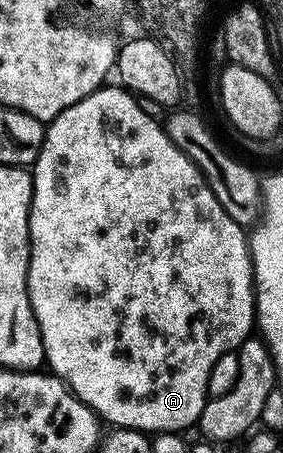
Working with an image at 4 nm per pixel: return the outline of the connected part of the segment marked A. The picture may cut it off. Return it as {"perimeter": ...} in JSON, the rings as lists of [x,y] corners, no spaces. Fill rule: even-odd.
{"perimeter":[[[102,87],[91,95],[79,99],[79,103],[67,107],[67,111],[63,111],[58,117],[54,117],[52,121],[48,122],[45,138],[43,139],[43,147],[39,151],[36,161],[31,166],[33,175],[33,202],[29,208],[29,298],[31,299],[33,314],[39,323],[39,331],[43,339],[45,360],[48,368],[53,368],[50,370],[69,386],[73,396],[81,400],[83,404],[89,406],[102,422],[108,423],[110,421],[113,427],[120,427],[122,429],[136,429],[138,431],[150,431],[149,429],[153,429],[152,432],[154,434],[185,431],[188,425],[196,426],[200,422],[201,412],[211,393],[211,390],[209,390],[209,376],[212,375],[213,368],[220,363],[221,356],[229,352],[229,354],[232,354],[234,351],[240,349],[245,338],[250,336],[251,330],[254,328],[255,286],[253,283],[251,245],[247,240],[246,230],[239,223],[235,223],[235,219],[231,219],[231,215],[227,215],[227,211],[223,211],[219,199],[215,199],[211,187],[205,181],[205,176],[194,167],[193,160],[183,151],[179,151],[179,147],[175,147],[175,143],[171,143],[171,139],[165,134],[162,122],[151,119],[151,115],[147,115],[147,111],[143,111],[141,101],[134,94],[130,93],[128,89],[124,87],[116,87],[117,89],[109,88]]]}

